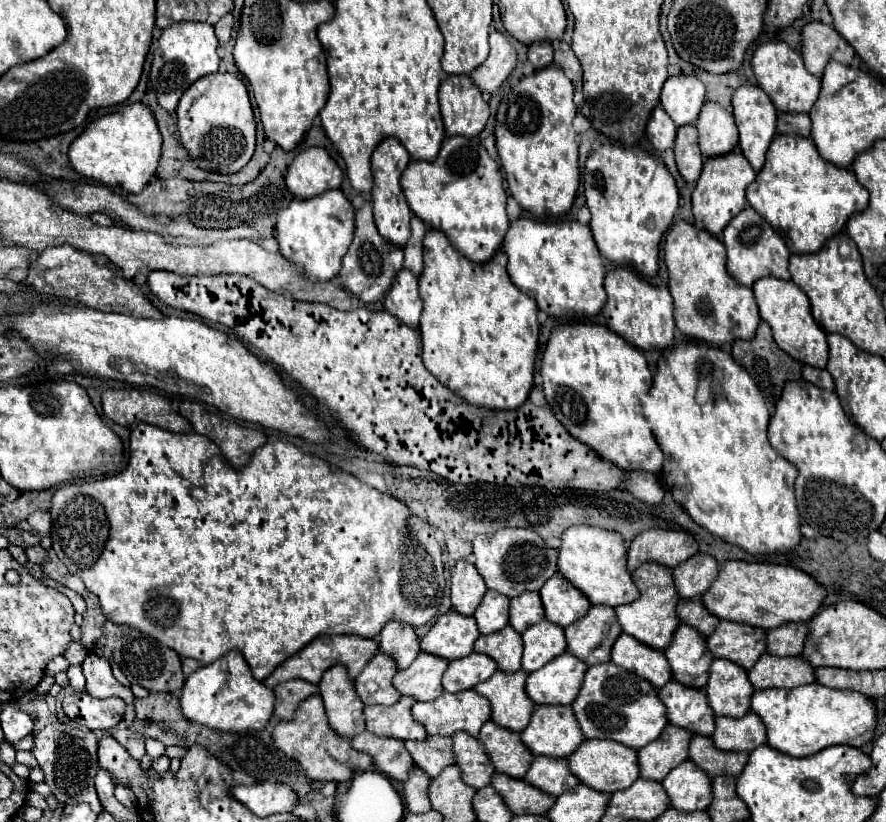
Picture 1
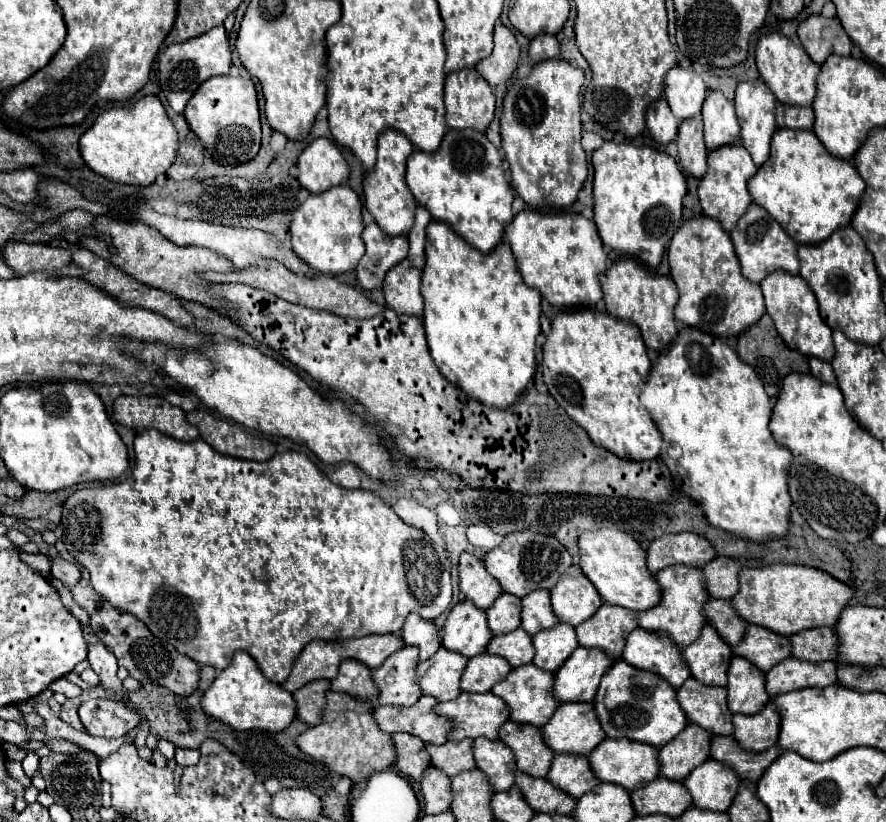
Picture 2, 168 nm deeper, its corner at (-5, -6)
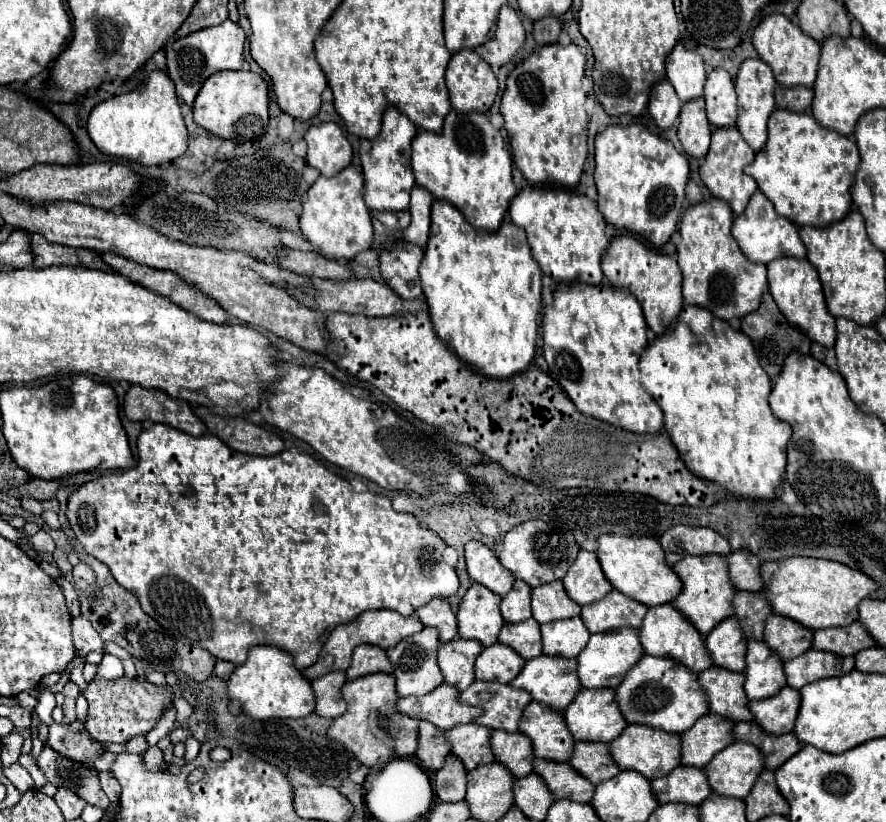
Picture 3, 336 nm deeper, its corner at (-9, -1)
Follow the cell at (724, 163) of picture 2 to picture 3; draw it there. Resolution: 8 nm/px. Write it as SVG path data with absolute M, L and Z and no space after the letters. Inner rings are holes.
M731 128L731 130L715 130L713 132L713 138L711 138L711 148L709 148L709 154L705 156L703 160L703 166L699 170L701 174L701 180L703 184L709 188L709 192L719 198L719 200L725 200L729 202L731 210L735 216L743 214L749 198L755 194L757 190L757 184L753 178L749 178L743 170L745 166L749 166L755 158L755 152L751 150L751 146L743 140L743 136L739 134L737 128Z

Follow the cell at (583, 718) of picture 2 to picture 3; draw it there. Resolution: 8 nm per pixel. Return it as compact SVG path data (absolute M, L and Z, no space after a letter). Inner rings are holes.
M579 690L563 716L577 742L611 742L627 726L615 706L615 690Z

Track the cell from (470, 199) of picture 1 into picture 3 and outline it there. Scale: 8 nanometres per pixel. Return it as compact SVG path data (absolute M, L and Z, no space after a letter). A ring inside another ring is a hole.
M451 110L441 132L419 132L413 140L411 166L415 182L429 190L437 200L445 200L461 210L465 220L485 232L495 232L517 190L511 182L511 156L499 130L489 122L487 114L461 114Z

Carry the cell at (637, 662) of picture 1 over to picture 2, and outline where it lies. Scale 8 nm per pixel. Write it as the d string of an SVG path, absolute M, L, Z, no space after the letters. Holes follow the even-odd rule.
M631 631L623 651L623 661L633 667L653 671L667 679L675 689L679 689L689 677L687 663L683 663L681 649L675 643L667 643L663 635L647 635L647 631Z

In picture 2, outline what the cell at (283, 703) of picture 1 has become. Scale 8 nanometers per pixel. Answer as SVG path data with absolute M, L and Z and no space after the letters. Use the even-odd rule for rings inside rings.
M319 679L313 683L307 683L299 691L293 693L297 701L297 719L309 723L309 725L319 725L321 723L321 713L325 707L325 693L331 689L329 679Z

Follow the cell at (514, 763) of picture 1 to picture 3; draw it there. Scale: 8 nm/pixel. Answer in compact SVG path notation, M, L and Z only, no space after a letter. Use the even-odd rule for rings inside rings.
M535 702L527 704L519 732L523 732L535 750L535 758L551 760L551 762L567 762L571 758L573 740L567 734L567 726L563 726L561 710L547 710L547 706L537 706Z

